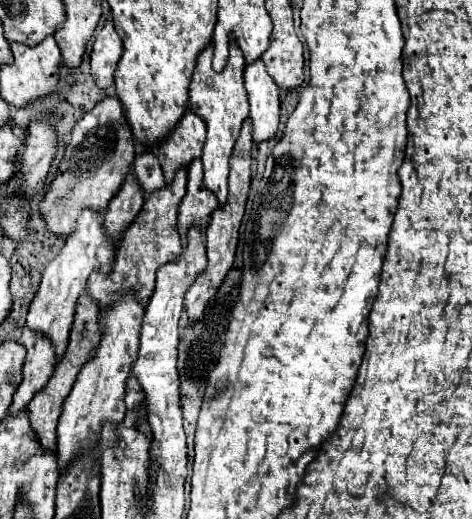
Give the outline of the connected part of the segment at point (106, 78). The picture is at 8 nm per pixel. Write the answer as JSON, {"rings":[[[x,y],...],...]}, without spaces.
{"rings":[[[106,21],[106,25],[96,35],[92,45],[92,77],[98,87],[106,89],[114,83],[116,63],[122,55],[122,39],[118,37],[114,23]]]}

